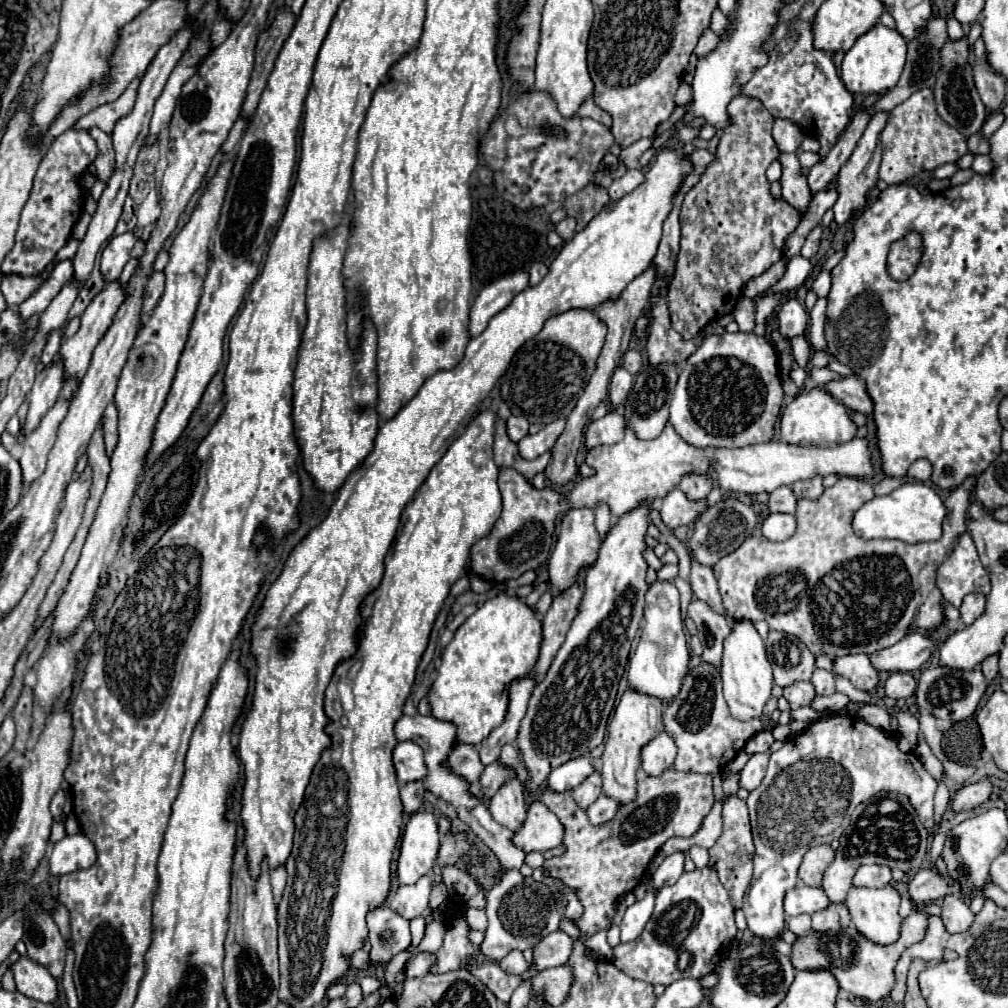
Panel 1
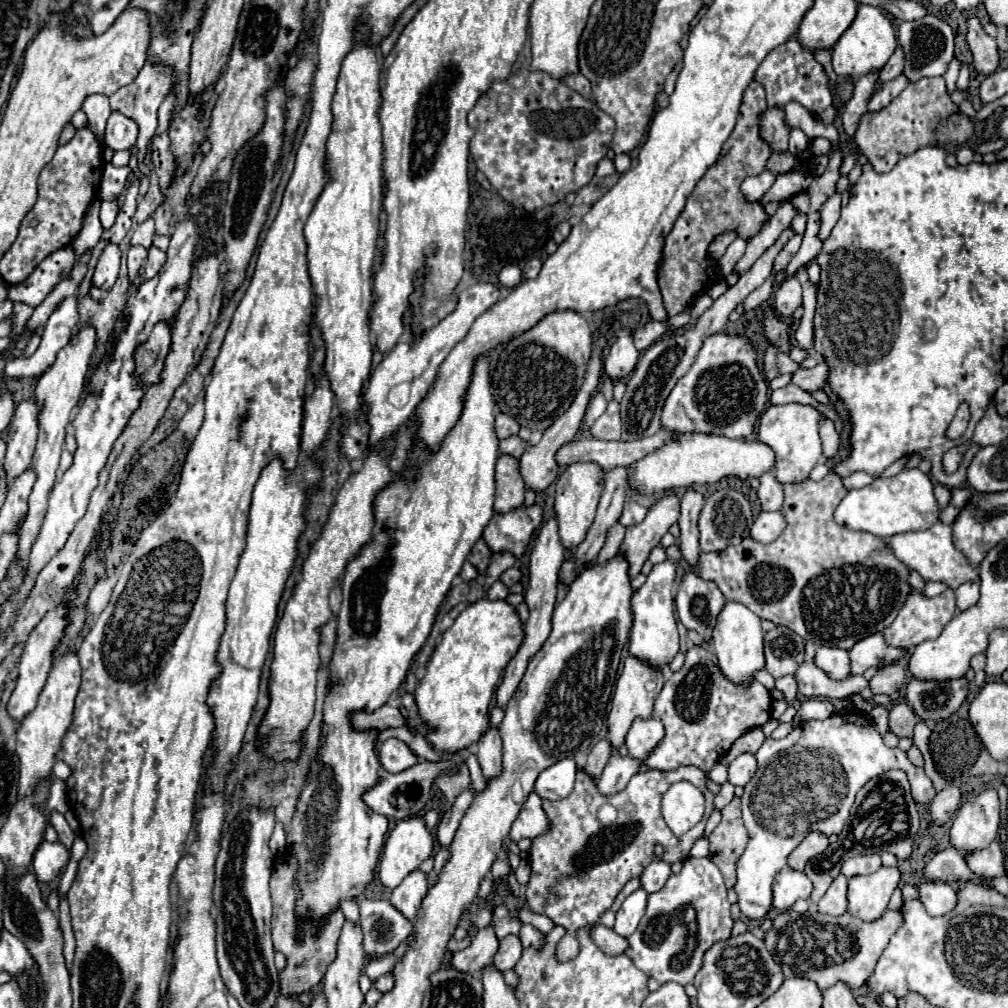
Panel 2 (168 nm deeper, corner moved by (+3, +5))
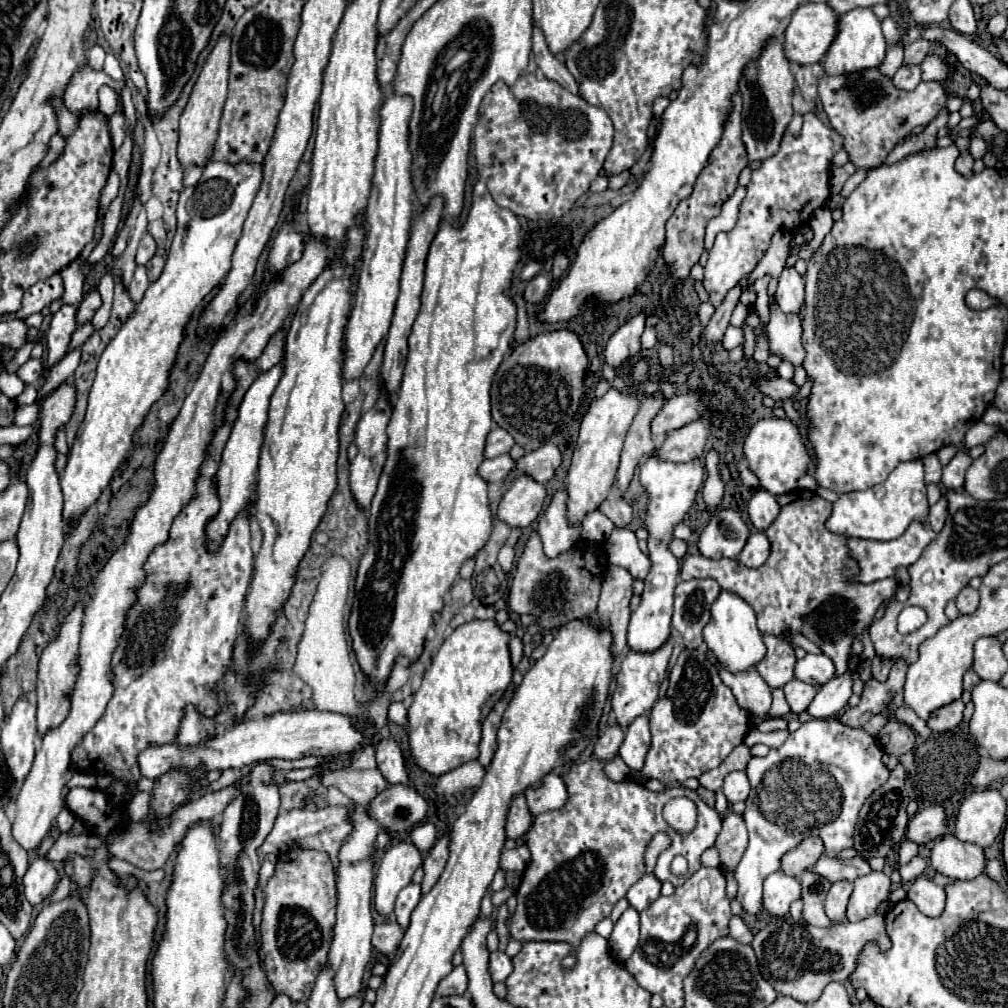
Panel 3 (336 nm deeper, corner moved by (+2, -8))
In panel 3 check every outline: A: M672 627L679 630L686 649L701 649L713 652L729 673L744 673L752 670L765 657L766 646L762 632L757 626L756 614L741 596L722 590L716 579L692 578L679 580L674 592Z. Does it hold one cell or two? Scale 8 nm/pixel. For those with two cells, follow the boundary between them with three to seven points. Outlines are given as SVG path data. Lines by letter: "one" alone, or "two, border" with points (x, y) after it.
A: two, border (721, 589), (709, 608), (710, 618), (701, 630), (704, 645)

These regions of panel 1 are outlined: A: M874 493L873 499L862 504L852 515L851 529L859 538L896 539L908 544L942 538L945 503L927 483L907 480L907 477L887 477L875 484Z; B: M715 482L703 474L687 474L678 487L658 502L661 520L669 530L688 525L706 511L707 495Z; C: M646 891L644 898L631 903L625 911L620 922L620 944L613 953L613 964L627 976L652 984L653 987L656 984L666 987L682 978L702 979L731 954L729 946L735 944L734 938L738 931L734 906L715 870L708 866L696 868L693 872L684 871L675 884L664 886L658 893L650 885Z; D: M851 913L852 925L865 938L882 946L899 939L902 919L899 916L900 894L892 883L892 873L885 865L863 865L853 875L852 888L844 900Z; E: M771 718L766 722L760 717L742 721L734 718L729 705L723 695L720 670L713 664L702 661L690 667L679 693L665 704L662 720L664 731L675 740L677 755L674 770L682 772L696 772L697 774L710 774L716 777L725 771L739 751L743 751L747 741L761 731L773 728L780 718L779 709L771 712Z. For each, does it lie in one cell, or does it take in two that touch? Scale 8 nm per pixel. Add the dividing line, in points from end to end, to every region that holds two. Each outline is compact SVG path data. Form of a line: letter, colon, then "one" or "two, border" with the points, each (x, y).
A: two, border (907, 480), (886, 494), (875, 495)
B: two, border (677, 487), (691, 500), (704, 499)
C: two, border (656, 893), (653, 910), (642, 931), (633, 941), (620, 943)
D: two, border (891, 883), (889, 882), (878, 887), (852, 885)
E: one

